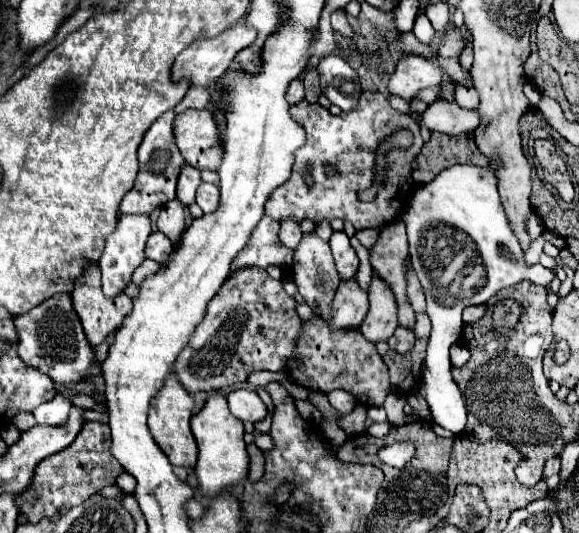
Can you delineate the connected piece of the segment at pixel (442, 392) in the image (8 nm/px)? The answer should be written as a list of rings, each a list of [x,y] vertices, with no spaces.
[[[494,157],[486,167],[454,165],[452,169],[444,169],[434,181],[418,185],[400,213],[400,219],[408,229],[410,261],[424,287],[428,303],[426,313],[432,321],[418,393],[428,401],[434,421],[456,435],[466,427],[466,403],[452,379],[448,349],[462,335],[462,309],[468,305],[482,305],[500,289],[520,281],[534,281],[546,287],[554,279],[554,273],[540,263],[526,267],[524,251],[520,249],[500,203],[498,181],[494,175],[498,163],[498,157]]]

